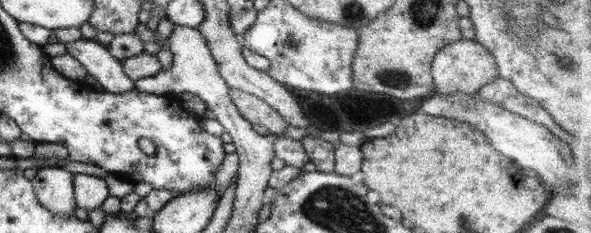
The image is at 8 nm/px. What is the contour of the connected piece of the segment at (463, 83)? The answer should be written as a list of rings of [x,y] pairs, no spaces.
[[[462,38],[441,47],[431,63],[435,92],[440,94],[454,94],[455,92],[475,94],[499,76],[494,56],[476,40]]]

